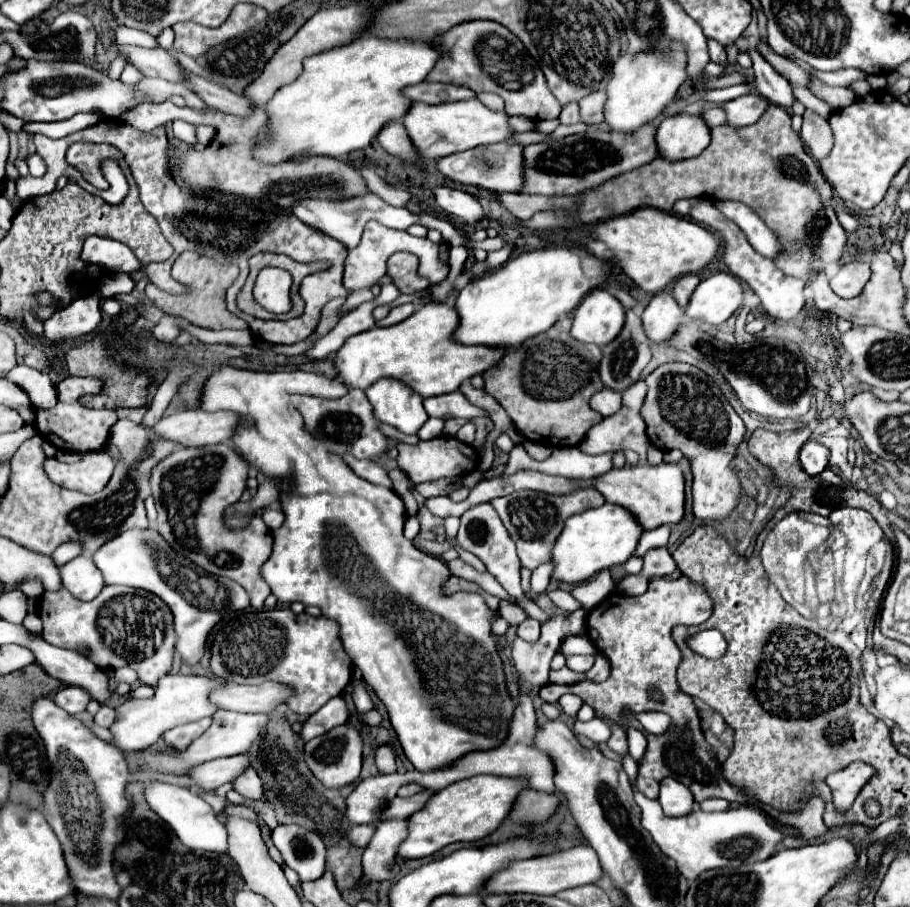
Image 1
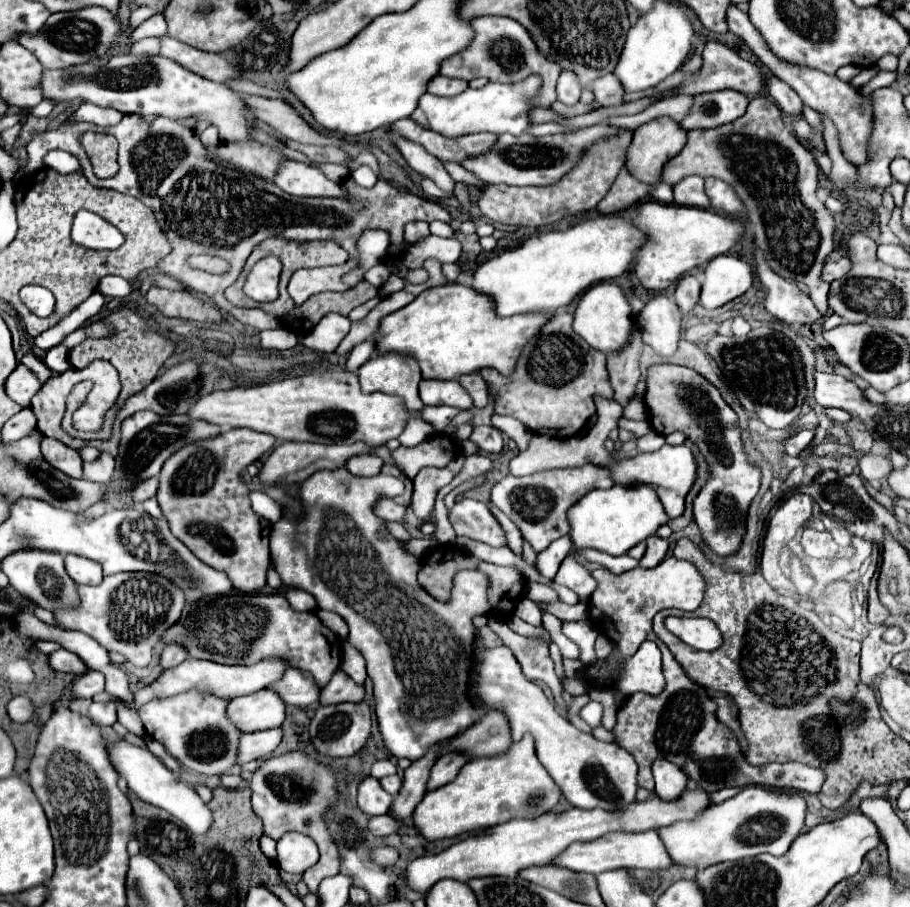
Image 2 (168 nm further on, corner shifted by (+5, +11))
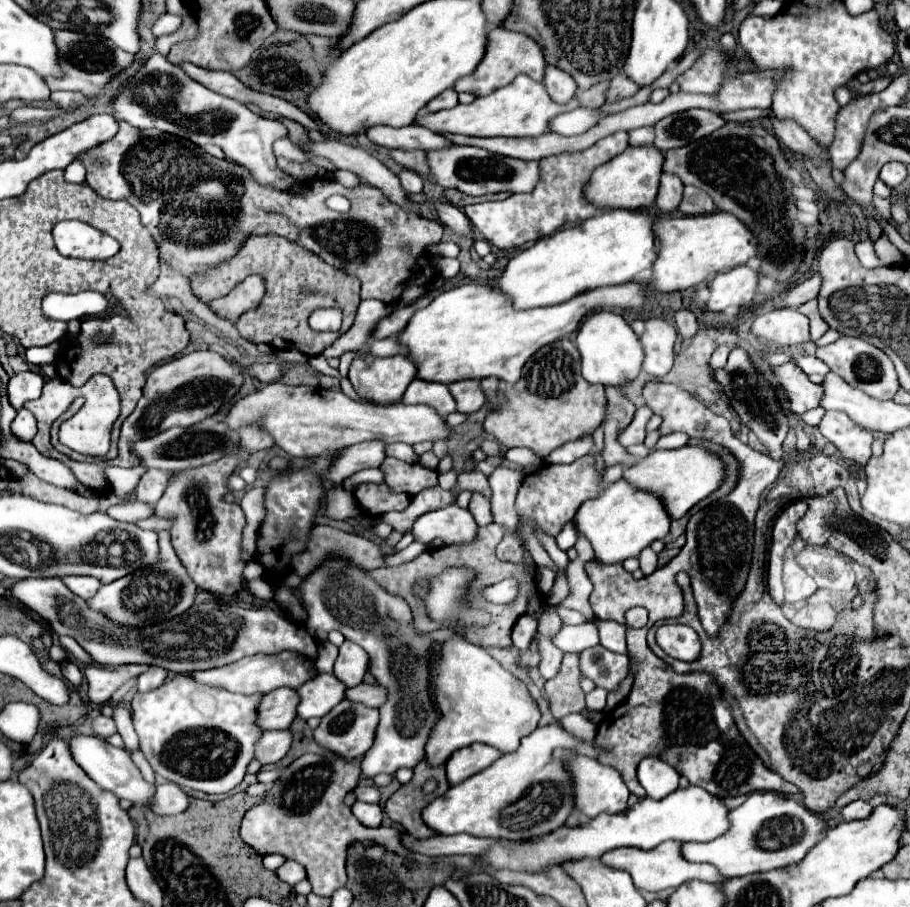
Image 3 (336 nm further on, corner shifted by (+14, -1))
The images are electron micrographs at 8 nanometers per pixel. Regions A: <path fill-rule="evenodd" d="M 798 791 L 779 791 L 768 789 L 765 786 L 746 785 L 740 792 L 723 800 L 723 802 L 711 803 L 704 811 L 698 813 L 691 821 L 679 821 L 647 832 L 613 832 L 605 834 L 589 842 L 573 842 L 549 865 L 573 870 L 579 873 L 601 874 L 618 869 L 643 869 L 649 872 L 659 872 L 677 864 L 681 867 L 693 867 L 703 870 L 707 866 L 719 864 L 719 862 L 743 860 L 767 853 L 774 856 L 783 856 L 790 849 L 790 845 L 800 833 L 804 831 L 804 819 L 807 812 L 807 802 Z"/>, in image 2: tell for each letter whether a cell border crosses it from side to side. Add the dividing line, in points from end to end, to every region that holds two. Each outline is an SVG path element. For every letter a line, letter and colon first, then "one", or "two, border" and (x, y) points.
A: two, border (655, 830), (665, 847), (673, 863)

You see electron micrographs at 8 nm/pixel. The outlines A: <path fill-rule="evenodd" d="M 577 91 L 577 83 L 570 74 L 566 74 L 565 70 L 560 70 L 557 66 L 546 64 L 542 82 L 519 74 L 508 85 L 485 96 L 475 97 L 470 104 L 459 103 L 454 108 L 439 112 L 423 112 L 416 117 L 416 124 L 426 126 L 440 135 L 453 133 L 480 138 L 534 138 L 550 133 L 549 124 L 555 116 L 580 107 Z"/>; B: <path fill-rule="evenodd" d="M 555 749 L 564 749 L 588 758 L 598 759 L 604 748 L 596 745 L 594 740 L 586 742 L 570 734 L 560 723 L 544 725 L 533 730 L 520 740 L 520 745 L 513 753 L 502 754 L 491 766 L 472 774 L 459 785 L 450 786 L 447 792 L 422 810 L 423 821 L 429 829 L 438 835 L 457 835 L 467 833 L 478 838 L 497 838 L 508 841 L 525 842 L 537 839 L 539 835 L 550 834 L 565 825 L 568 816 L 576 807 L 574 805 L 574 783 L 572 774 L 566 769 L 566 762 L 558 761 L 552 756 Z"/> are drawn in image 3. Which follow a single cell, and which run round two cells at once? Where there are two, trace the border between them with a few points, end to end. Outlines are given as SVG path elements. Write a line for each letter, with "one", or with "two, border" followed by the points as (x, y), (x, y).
A: two, border (542, 82), (548, 95), (558, 103), (564, 103), (575, 95)
B: one

